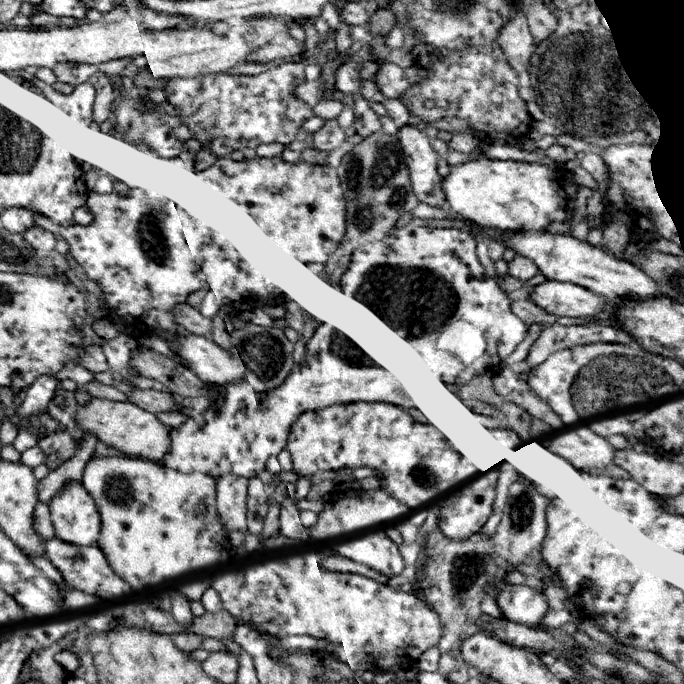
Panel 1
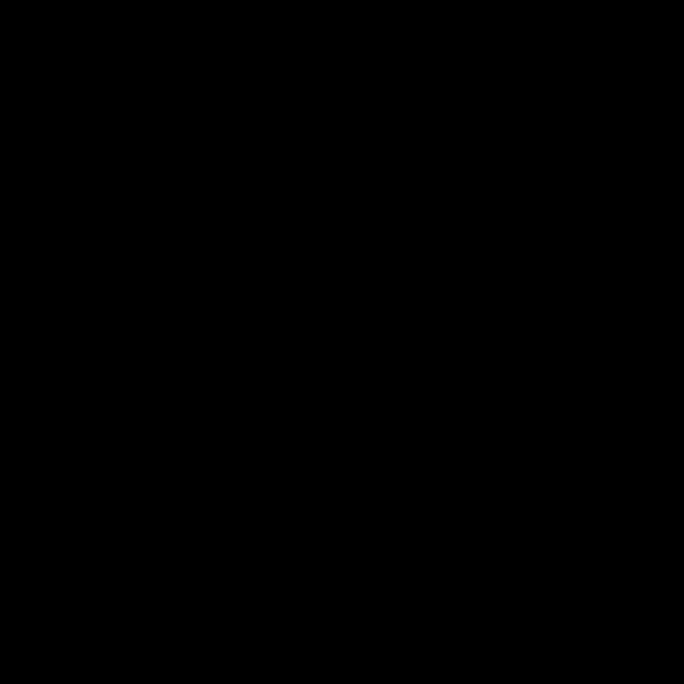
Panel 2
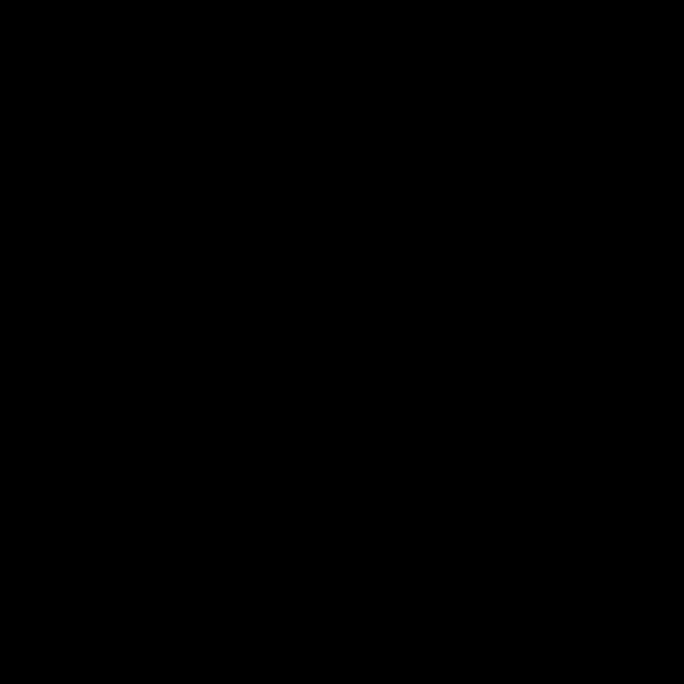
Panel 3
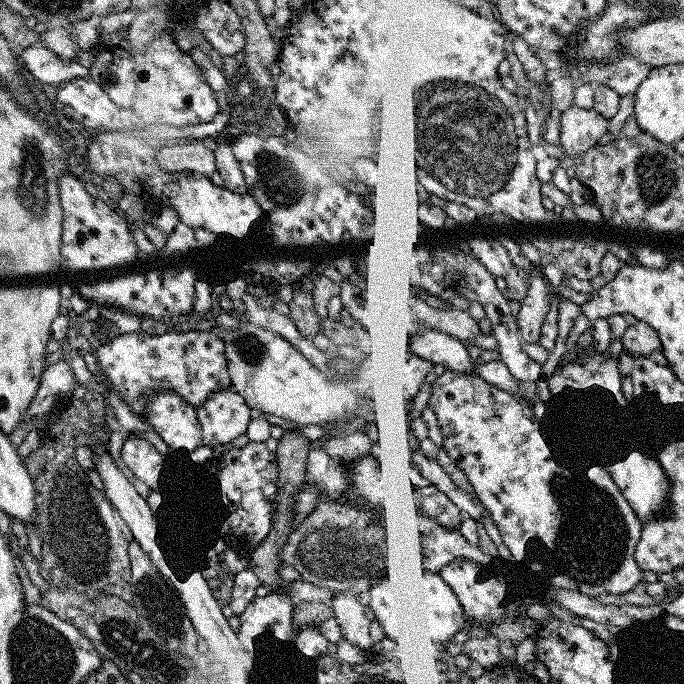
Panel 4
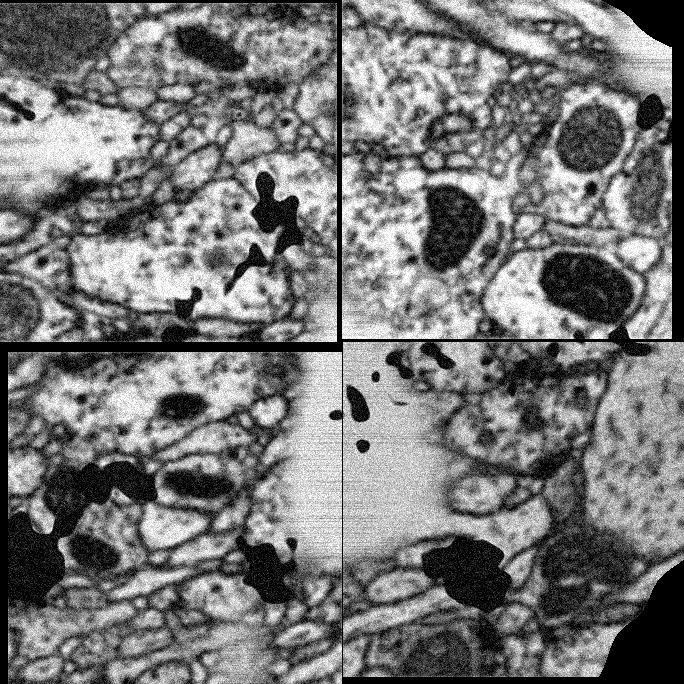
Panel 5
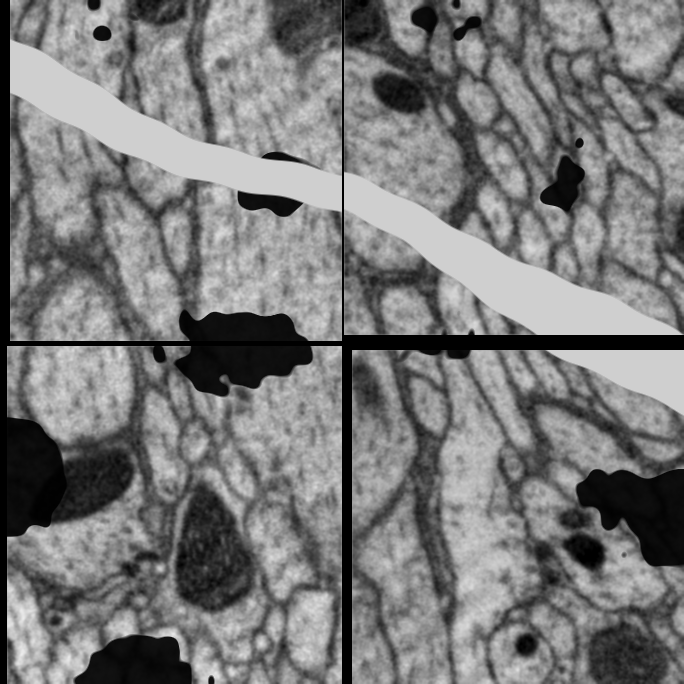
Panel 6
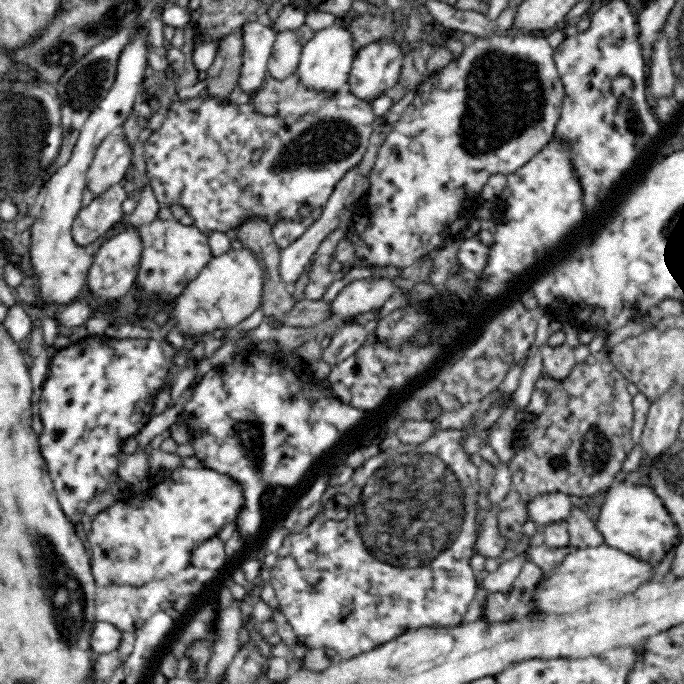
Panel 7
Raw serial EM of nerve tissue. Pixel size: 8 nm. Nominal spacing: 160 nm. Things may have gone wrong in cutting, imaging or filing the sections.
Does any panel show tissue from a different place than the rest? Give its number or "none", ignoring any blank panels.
6

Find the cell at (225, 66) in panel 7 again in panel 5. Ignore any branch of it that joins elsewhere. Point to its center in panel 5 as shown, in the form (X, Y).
(143, 643)

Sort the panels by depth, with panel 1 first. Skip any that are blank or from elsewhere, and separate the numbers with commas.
1, 5, 7, 4

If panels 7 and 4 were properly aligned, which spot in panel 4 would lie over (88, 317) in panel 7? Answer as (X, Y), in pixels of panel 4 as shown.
(123, 346)

